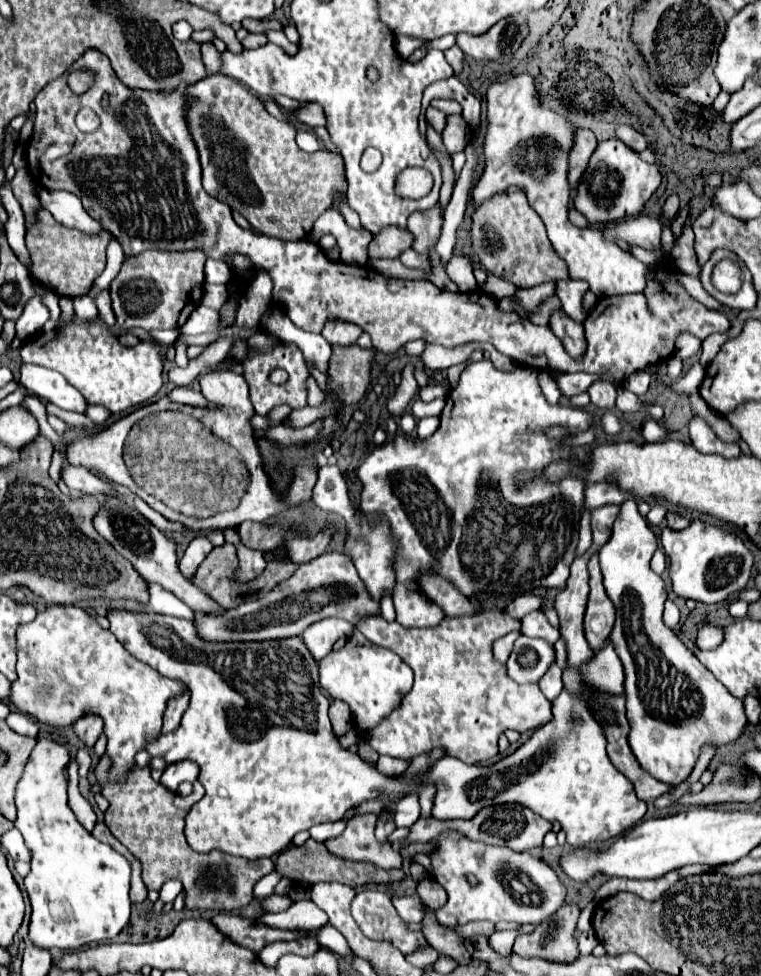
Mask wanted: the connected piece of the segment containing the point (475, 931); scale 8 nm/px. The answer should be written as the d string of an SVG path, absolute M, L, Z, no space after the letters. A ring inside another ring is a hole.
M490 921L470 922L466 925L458 926L454 930L463 938L470 938L475 935L490 937L495 932L495 925Z

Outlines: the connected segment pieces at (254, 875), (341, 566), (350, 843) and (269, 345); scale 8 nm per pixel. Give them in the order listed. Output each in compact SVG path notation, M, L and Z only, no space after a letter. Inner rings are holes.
M107 755L101 757L95 767L97 781L103 783L103 797L111 803L105 811L105 825L109 831L133 853L143 867L143 883L147 889L159 891L161 885L169 879L179 879L185 891L185 909L217 909L217 911L235 911L251 903L253 885L273 871L271 859L249 861L243 857L235 857L213 849L209 853L197 853L185 841L185 813L191 809L191 799L203 797L203 785L199 781L193 783L193 793L189 797L181 797L165 789L161 783L155 783L149 775L149 769L135 767L127 781L117 785L107 781L107 771L111 761Z
M323 553L313 561L301 563L293 575L275 585L265 597L243 601L235 609L221 613L195 611L195 629L203 641L229 643L229 641L263 641L263 639L285 639L301 635L311 623L325 617L341 617L357 623L357 613L379 613L379 603L369 601L365 585L357 575L357 569L343 553Z
M373 813L351 817L347 829L339 837L327 839L325 847L337 857L345 857L351 861L369 861L381 869L401 867L403 859L399 851L395 851L393 845L377 841L373 833L375 825L377 815Z
M259 327L259 331L255 331L253 337L249 337L247 345L249 345L251 351L241 361L241 367L243 367L243 377L245 377L247 385L249 385L249 395L251 395L251 403L255 407L255 413L267 415L269 409L273 409L275 405L281 405L281 403L287 403L293 409L299 409L299 407L307 405L305 379L309 377L309 373L307 373L301 349L297 345L293 345L293 343L281 341L277 335L269 333L265 327ZM275 367L281 367L281 369L285 369L289 373L289 379L283 385L275 385L275 383L269 381L269 371L275 369Z

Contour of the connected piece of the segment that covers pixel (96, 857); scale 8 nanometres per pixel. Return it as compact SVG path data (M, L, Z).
M41 737L15 793L15 827L21 829L33 851L31 873L25 877L33 907L29 939L35 947L59 951L113 939L123 931L131 913L129 863L109 845L99 843L75 819L67 805L67 777L63 773L67 761L69 751L63 745Z

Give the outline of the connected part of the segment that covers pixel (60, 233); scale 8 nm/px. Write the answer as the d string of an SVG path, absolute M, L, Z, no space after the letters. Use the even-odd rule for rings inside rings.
M45 209L39 211L39 223L33 225L31 231L25 235L27 249L33 259L31 275L41 279L41 285L45 285L49 291L61 295L61 297L79 297L89 291L93 281L101 275L105 269L107 257L105 249L113 235L107 229L101 229L95 235L83 233L79 229L69 229L53 219L53 215Z

